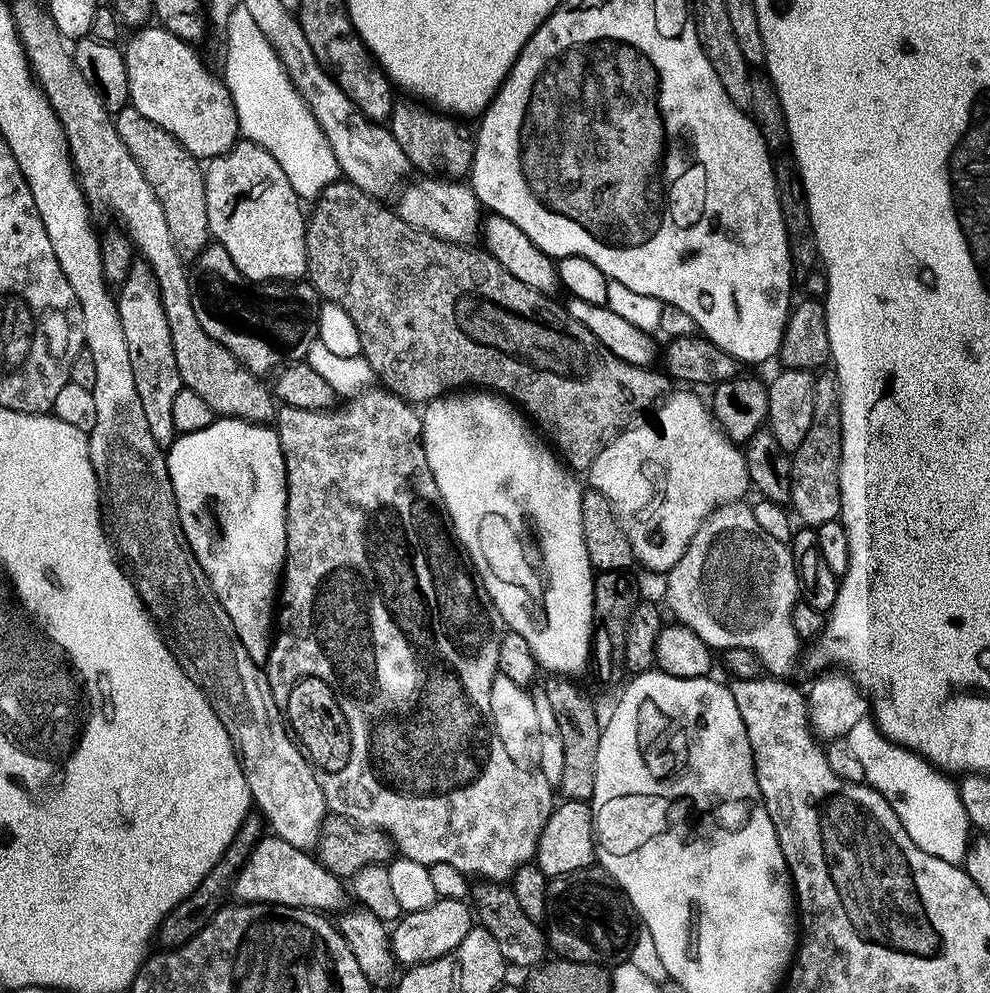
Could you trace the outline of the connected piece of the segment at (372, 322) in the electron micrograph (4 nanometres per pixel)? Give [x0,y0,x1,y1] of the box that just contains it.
[304,178,624,402]

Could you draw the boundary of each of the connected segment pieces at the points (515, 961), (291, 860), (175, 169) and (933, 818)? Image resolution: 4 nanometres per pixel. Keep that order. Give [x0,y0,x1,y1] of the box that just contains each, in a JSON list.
[[470,882,550,970],[231,834,346,914],[122,115,210,261],[846,719,970,864]]

